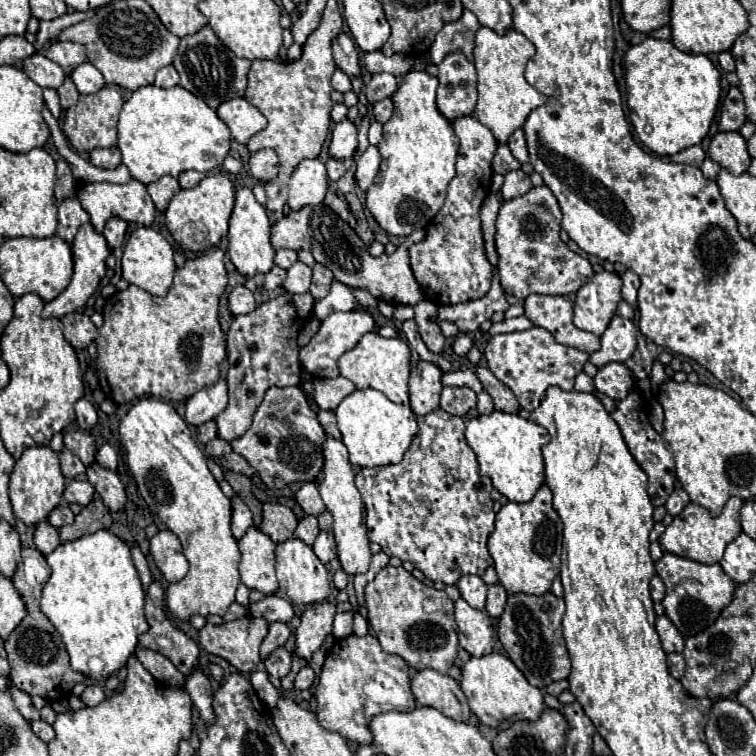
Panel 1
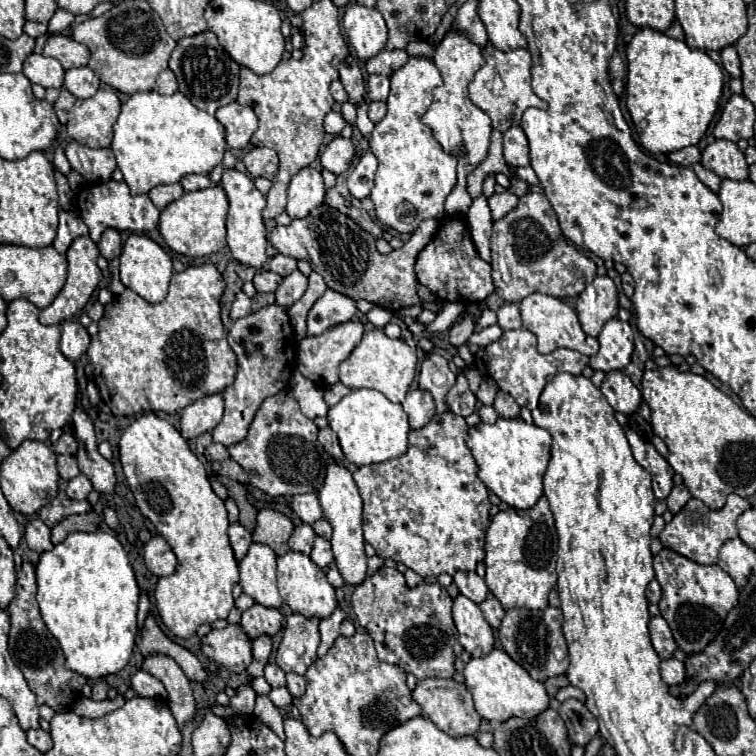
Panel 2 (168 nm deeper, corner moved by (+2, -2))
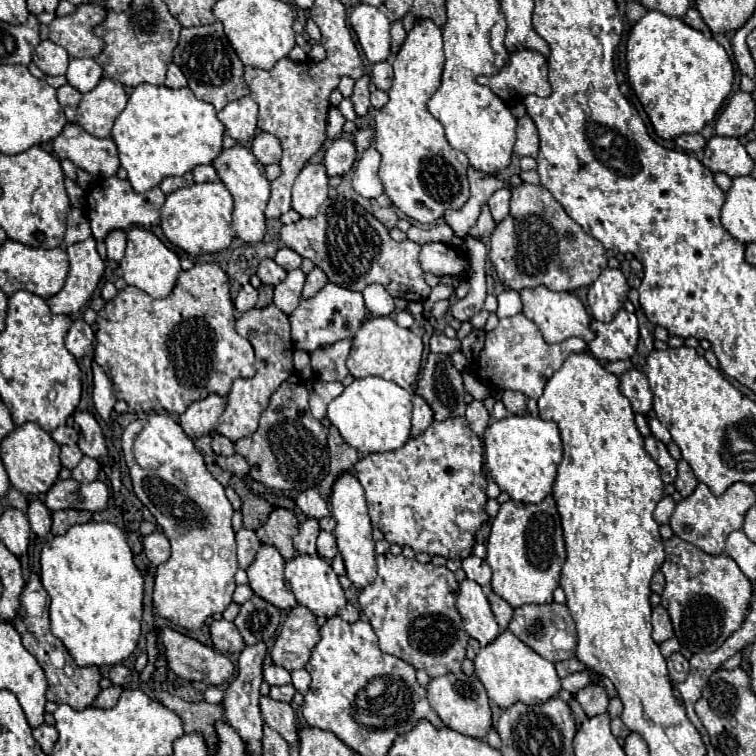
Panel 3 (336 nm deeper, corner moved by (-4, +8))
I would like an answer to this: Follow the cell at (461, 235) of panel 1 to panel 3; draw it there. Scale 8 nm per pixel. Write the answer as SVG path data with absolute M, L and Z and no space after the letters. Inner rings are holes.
M429 242L423 244L421 254L421 268L423 272L431 272L435 276L457 276L457 278L471 278L473 266L467 256L463 256L455 246L445 242Z

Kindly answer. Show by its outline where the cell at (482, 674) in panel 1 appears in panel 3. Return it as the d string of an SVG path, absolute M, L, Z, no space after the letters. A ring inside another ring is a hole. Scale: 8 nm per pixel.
M509 630L501 632L491 644L481 648L473 664L475 664L475 676L483 682L489 700L493 700L501 710L509 708L515 702L523 702L529 706L537 702L547 702L561 690L561 682L553 662L541 658Z

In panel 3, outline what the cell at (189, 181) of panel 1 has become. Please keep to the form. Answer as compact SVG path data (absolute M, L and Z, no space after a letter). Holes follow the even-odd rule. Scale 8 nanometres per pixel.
M211 164L207 166L195 166L193 168L193 180L195 182L219 182L219 176Z

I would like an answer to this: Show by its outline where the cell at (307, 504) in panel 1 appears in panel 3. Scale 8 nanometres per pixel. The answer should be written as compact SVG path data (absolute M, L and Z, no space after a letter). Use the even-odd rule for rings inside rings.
M309 488L309 490L301 492L295 502L301 508L301 512L305 516L309 516L309 518L317 518L319 520L319 518L323 518L323 516L329 514L329 508L327 508L325 498L315 488Z

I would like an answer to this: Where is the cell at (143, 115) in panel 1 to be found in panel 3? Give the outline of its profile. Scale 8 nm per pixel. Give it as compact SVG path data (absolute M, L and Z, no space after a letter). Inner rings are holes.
M139 84L133 88L125 110L117 116L111 138L117 144L121 166L127 170L129 182L135 192L147 192L155 188L167 176L183 176L199 164L211 164L223 150L223 134L225 126L217 118L217 110L213 104L197 100L189 88L167 88L153 84Z

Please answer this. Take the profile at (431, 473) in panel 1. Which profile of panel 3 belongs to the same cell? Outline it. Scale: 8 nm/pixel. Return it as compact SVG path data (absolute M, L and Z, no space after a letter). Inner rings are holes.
M465 416L441 422L433 420L423 434L409 438L403 448L361 458L355 464L355 474L365 488L373 528L379 528L389 544L397 544L401 548L411 546L415 552L425 552L429 556L439 554L451 560L463 560L473 554L477 532L485 522L489 522L485 512L487 478L483 474L483 440L471 430Z

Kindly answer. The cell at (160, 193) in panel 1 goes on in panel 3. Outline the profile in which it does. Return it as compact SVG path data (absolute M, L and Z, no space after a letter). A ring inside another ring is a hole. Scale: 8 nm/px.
M187 172L185 176L169 176L169 178L165 178L161 184L159 184L159 188L161 188L161 192L165 194L165 196L169 196L171 192L175 192L175 190L179 190L179 188L185 188L185 186L191 186L193 184L193 178L191 178L191 174Z

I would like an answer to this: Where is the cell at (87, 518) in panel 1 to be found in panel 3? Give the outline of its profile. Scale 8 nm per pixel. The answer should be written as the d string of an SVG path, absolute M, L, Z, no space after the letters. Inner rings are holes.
M57 510L53 514L53 534L63 534L67 532L67 528L71 528L73 524L83 524L91 520L91 512L87 510Z

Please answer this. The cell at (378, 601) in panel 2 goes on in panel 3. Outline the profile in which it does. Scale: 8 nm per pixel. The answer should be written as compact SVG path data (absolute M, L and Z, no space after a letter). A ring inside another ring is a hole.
M385 552L377 556L377 578L361 590L359 606L369 618L383 652L397 656L435 678L449 672L461 672L465 660L469 636L463 630L463 620L455 608L457 594L459 584L447 566L433 566L431 562L419 564L403 554L393 556L391 552Z

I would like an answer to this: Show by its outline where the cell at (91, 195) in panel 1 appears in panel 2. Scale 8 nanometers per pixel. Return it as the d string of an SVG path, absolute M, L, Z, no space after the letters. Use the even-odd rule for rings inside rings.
M113 180L93 184L85 190L81 190L77 196L77 208L79 208L79 216L83 218L83 222L89 228L89 236L93 238L93 242L99 242L101 234L107 228L115 228L119 232L129 230L129 232L143 234L143 232L157 228L157 220L159 220L159 210L147 194L131 196L125 182L113 182Z

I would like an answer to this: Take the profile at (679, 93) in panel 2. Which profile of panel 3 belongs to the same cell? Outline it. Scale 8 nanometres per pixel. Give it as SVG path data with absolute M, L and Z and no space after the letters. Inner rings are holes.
M651 10L631 30L627 42L627 76L651 120L655 134L663 140L673 140L683 134L701 132L705 124L716 118L733 86L733 64L725 48L713 38L707 38L703 32L689 28L679 18L669 18Z

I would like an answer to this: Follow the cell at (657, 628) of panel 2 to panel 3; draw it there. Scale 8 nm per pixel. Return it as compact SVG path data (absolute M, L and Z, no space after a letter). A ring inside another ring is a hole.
M663 606L653 608L653 640L657 644L673 638L673 626L667 610Z

